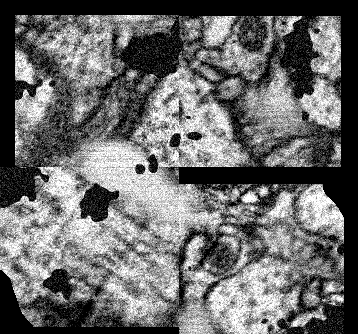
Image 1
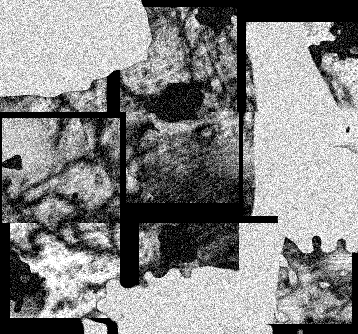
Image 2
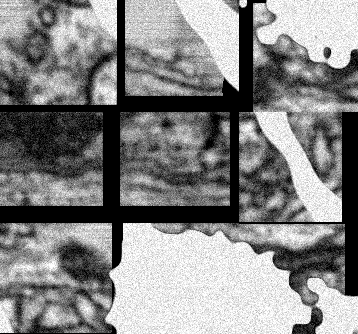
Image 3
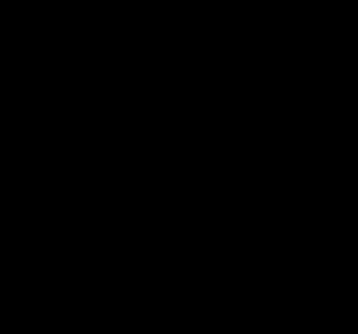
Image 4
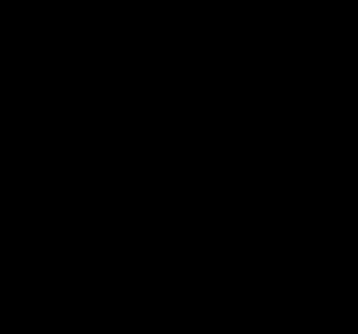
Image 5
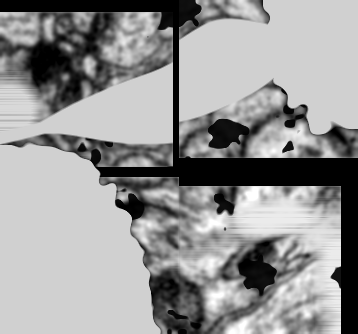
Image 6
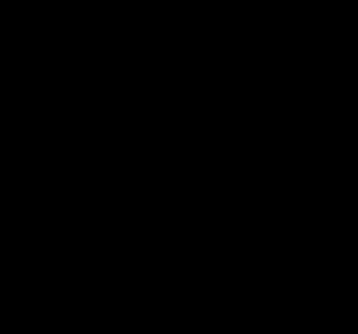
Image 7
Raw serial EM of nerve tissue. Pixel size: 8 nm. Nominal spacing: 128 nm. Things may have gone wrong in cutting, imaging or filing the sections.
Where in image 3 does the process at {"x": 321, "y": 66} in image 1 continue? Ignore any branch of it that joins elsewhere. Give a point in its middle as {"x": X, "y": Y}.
{"x": 30, "y": 309}

